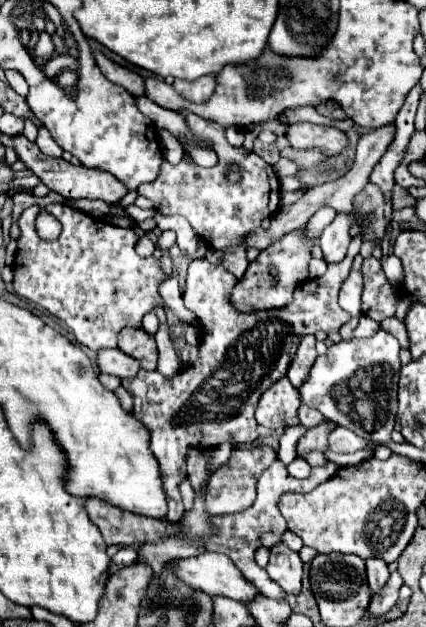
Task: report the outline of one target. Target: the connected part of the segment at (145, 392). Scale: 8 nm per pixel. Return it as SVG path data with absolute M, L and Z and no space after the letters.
M360 232L350 248L348 254L342 262L328 266L326 274L314 280L304 282L302 286L296 288L294 292L294 302L282 310L262 310L254 314L240 314L232 304L230 304L230 292L236 284L236 278L230 276L224 266L220 264L210 264L206 258L204 260L192 260L188 266L188 278L186 278L186 294L184 294L184 304L188 310L192 310L200 322L200 332L202 332L202 342L200 342L200 354L198 358L176 372L172 378L162 376L160 372L146 372L140 370L136 378L126 378L122 380L122 386L132 394L134 398L134 410L132 414L146 424L150 430L150 448L154 456L160 462L160 472L164 478L164 492L168 496L168 522L178 522L184 514L182 498L178 484L186 478L186 450L188 448L198 448L198 450L208 450L216 448L224 442L228 442L232 448L242 446L242 444L252 444L258 438L256 430L256 420L254 420L254 410L260 400L260 396L274 384L274 380L280 380L280 376L286 376L288 364L292 362L292 356L296 356L296 336L302 338L306 334L314 334L318 330L324 330L326 334L338 332L348 320L350 314L344 312L338 306L338 292L342 282L348 278L352 270L352 260L360 252L360 244L364 240L364 232Z

